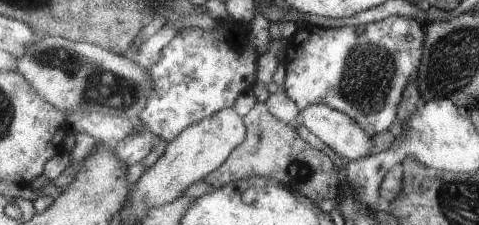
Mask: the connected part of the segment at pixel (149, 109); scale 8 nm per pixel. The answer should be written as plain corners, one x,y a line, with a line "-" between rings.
217,20
216,29
204,31
200,28
182,32
161,51
160,60
148,72
154,79
155,90
146,108
140,113
139,120
149,126
159,139
172,142
189,126
198,124
206,117
225,108
233,108
236,101
247,93
257,82
257,58
261,55
249,40
249,33
243,24
228,20

